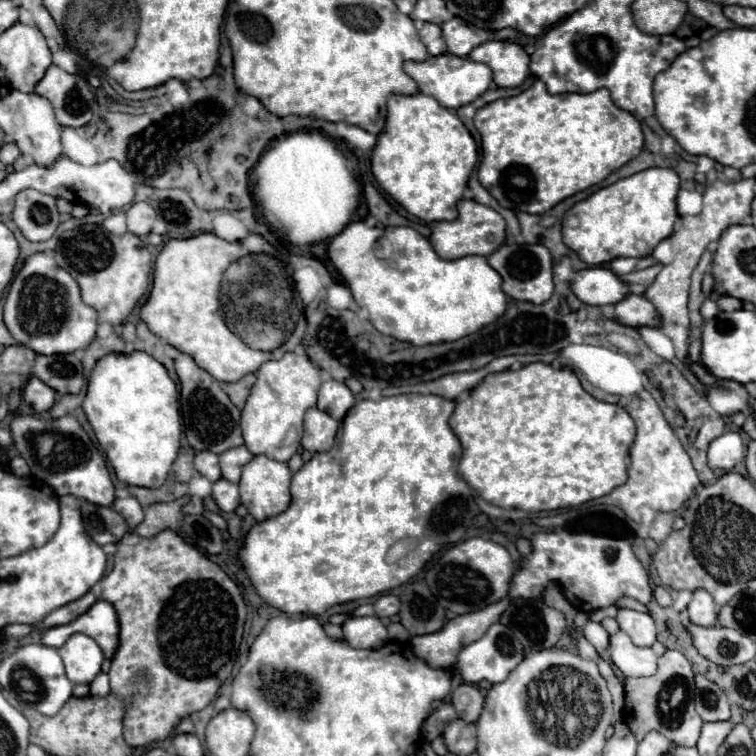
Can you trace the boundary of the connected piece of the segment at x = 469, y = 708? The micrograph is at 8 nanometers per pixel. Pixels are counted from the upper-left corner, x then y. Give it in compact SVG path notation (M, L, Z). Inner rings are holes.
M462 684L452 692L452 704L458 712L458 716L466 722L476 722L480 712L482 712L482 704L484 704L484 696L480 694L478 686L472 684Z

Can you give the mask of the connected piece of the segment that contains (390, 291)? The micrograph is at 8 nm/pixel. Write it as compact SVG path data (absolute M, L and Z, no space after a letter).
M366 221L350 222L328 246L328 258L348 282L354 300L360 308L370 310L368 318L374 328L396 340L410 342L414 346L454 342L478 332L480 328L496 322L506 310L506 294L502 292L502 278L488 266L484 256L464 256L458 260L440 258L428 238L408 226L378 228L368 226Z

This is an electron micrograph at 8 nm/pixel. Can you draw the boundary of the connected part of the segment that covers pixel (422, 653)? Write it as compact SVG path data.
M504 598L504 602L494 602L492 606L486 606L484 610L476 610L472 614L462 614L462 616L456 616L454 620L450 620L444 630L438 630L436 634L424 634L424 636L414 636L412 638L412 648L414 648L414 654L424 660L428 666L432 668L444 668L444 670L450 670L450 668L456 668L456 656L458 652L466 646L466 644L472 644L476 640L480 640L488 626L492 622L496 622L500 618L500 614L508 608L508 598Z

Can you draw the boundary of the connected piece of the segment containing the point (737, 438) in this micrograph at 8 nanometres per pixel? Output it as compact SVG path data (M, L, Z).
M724 432L710 444L708 466L712 470L730 472L742 460L744 460L744 438L740 432Z

